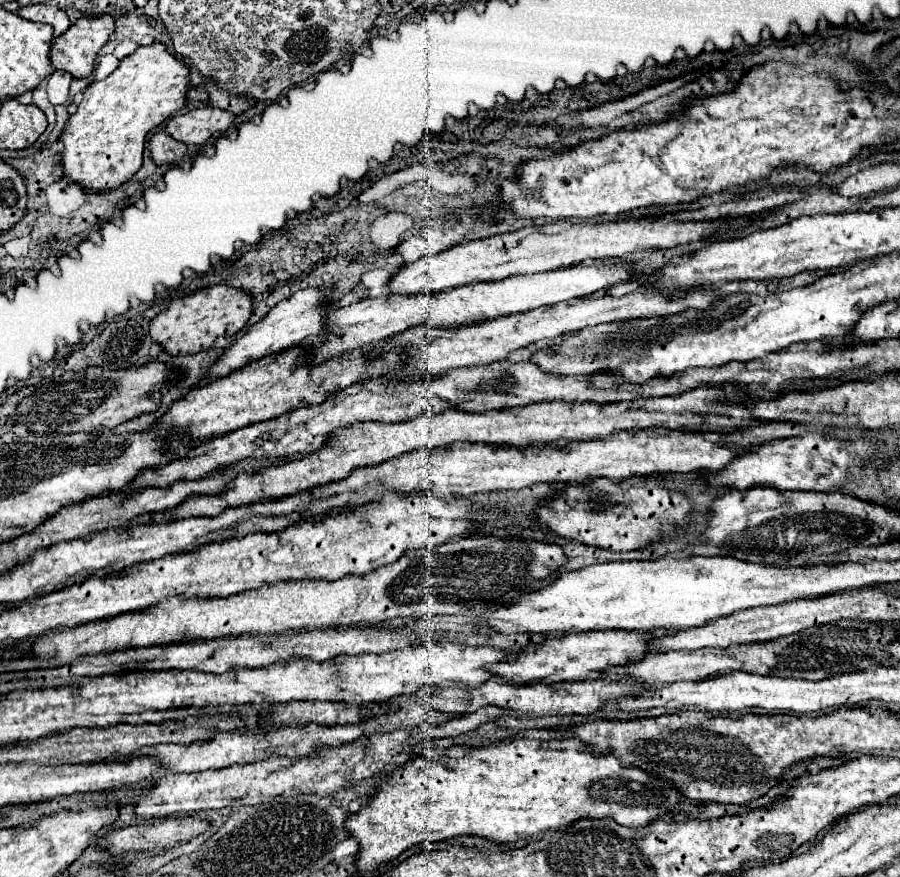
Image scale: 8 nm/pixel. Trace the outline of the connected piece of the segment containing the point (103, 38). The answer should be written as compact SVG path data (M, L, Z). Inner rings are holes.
M83 15L83 17L79 17L63 35L59 35L51 41L51 53L49 53L51 63L55 65L55 69L63 69L63 71L71 73L73 77L89 77L93 73L97 53L107 43L113 29L115 29L115 21L111 15L97 15L97 17Z

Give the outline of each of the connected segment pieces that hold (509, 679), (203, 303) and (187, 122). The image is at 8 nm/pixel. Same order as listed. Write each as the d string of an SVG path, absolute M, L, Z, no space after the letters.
M623 629L613 631L589 631L589 633L565 633L561 637L547 639L541 647L525 647L515 663L495 663L489 671L503 677L505 683L525 685L525 683L561 683L561 681L585 681L597 679L605 669L627 665L649 655L649 641L655 633L625 633Z
M211 285L183 299L173 299L171 305L151 321L151 339L173 357L191 355L207 351L217 337L233 337L247 325L251 315L253 301L249 293L227 285Z
M201 107L167 121L167 133L185 145L203 145L215 133L223 133L233 123L229 111L217 107Z

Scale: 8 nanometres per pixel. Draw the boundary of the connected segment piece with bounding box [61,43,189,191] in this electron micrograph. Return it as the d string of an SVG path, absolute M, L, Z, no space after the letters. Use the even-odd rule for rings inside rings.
M163 43L139 47L121 59L121 65L103 81L93 81L61 133L63 177L87 191L117 189L129 181L143 163L145 135L185 105L189 69L177 61Z

